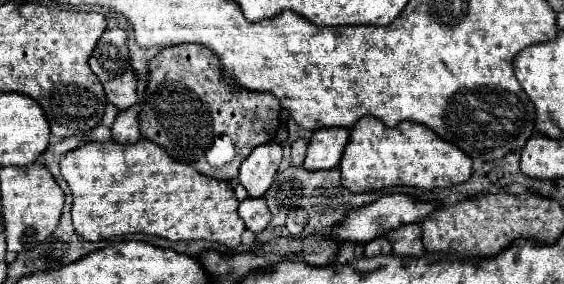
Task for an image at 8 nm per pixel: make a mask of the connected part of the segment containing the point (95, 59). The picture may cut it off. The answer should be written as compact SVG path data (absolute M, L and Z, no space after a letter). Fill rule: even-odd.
M123 29L105 31L89 59L89 67L103 83L107 99L121 111L139 103L137 77L129 65L127 39L129 35Z

